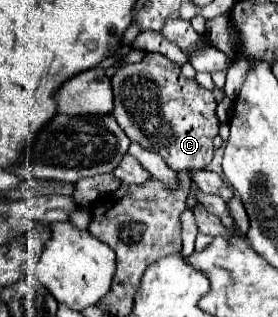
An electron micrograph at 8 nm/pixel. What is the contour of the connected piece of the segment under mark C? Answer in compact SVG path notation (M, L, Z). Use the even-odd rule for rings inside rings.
M146 54L142 62L120 66L112 78L114 118L132 142L160 154L166 164L180 170L202 170L212 160L212 140L218 136L214 94L184 78L180 68L162 54Z

